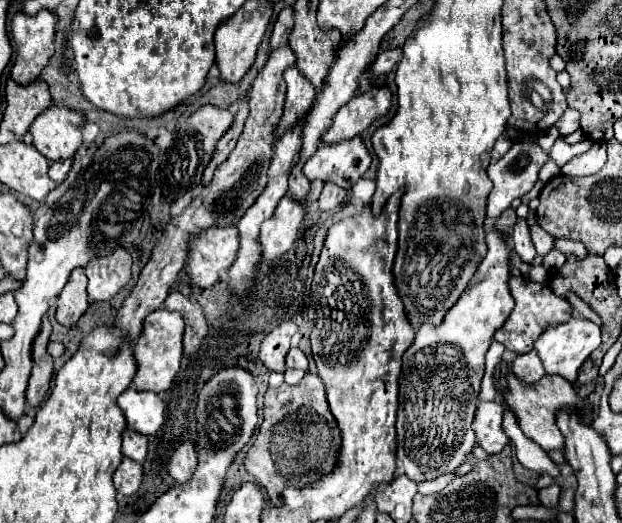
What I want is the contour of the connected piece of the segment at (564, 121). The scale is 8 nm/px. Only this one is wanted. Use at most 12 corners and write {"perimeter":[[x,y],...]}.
{"perimeter":[[568,108],[554,126],[560,138],[580,128],[580,112]]}

